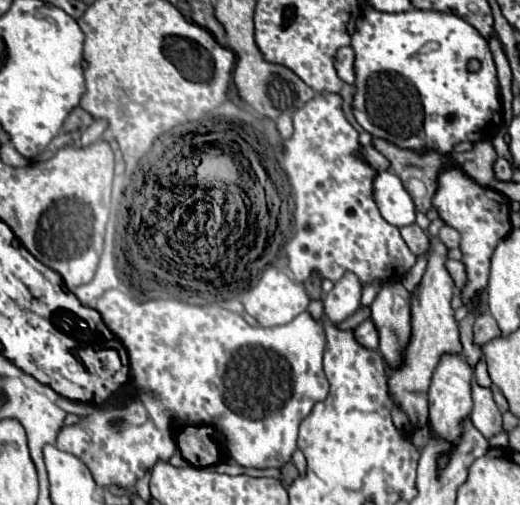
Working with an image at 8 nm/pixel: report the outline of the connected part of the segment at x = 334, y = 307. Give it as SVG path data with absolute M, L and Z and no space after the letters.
M347 272L339 282L335 282L333 290L329 294L325 294L325 298L323 298L325 316L333 324L351 316L359 308L361 290L363 290L363 286L361 286L359 278L355 278L355 274L351 274L351 272Z

